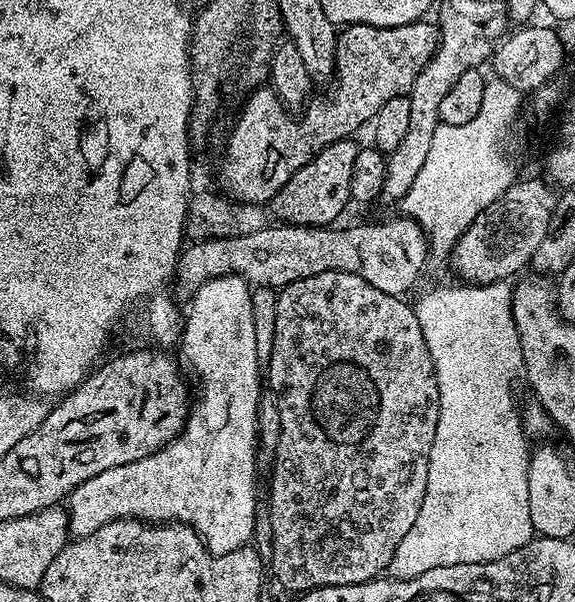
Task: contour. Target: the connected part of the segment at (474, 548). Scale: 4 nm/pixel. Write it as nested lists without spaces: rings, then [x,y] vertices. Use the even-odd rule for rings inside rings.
[[[456,282],[456,287],[431,287],[419,303],[414,304],[415,316],[421,325],[421,333],[425,337],[425,345],[429,345],[429,357],[433,357],[437,389],[439,390],[439,416],[437,417],[437,433],[433,437],[433,449],[429,453],[429,481],[425,485],[425,501],[421,501],[421,513],[417,513],[417,521],[413,521],[413,529],[405,533],[401,545],[397,545],[397,553],[393,553],[393,561],[389,568],[390,578],[416,579],[429,569],[448,567],[449,565],[465,565],[466,563],[488,563],[497,561],[517,549],[530,543],[536,534],[533,521],[529,517],[529,469],[531,468],[531,451],[527,442],[520,408],[515,408],[515,371],[523,365],[523,354],[519,344],[517,325],[511,312],[510,282],[495,282],[487,284]]]

